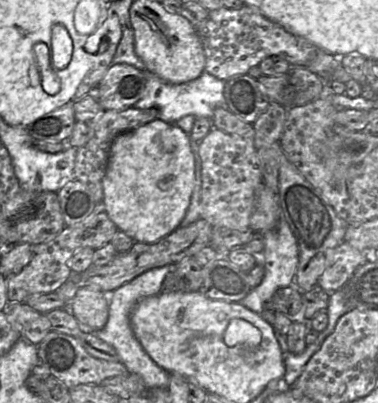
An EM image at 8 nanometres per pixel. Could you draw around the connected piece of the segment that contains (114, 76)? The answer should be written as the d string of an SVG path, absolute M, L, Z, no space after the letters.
M112 63L97 86L97 100L103 111L125 110L144 96L145 86L142 71L126 63Z

